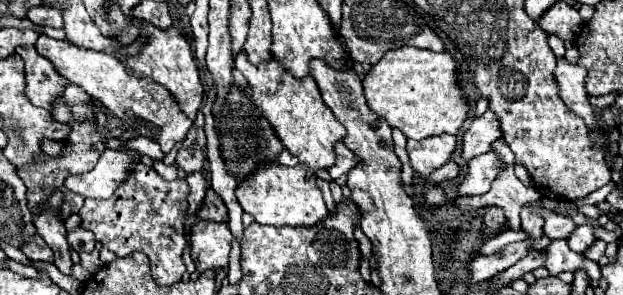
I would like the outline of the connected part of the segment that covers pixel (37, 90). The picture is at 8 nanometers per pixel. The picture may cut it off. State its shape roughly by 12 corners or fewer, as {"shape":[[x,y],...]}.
{"shape":[[18,46],[26,96],[50,108],[66,80],[34,46]]}

